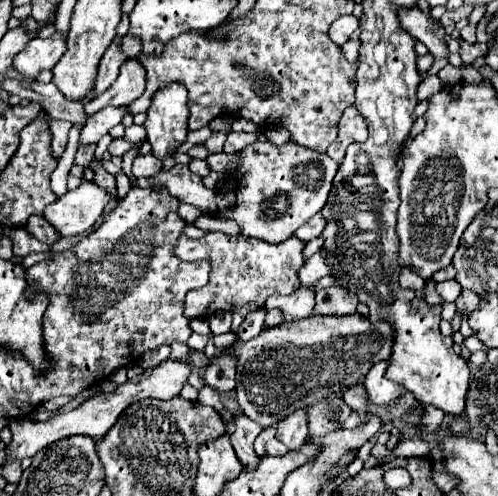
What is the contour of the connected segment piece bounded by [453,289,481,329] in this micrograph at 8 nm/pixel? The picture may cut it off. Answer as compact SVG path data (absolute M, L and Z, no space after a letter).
M463 289L463 291L461 291L461 295L457 297L455 305L457 305L457 313L455 313L453 323L455 323L455 329L459 329L461 319L463 319L463 317L467 317L467 315L471 315L471 313L481 305L481 297L479 297L477 293L469 291L469 289Z

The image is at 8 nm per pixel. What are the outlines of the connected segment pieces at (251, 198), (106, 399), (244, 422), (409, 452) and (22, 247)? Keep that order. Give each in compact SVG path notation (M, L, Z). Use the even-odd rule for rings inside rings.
M255 141L245 147L239 155L239 165L229 177L225 177L219 189L205 189L199 175L191 173L187 165L175 165L169 171L163 171L153 181L137 183L141 187L153 187L155 183L167 187L169 195L179 199L181 203L189 203L201 209L205 215L219 219L235 219L239 225L239 235L257 237L267 243L281 243L289 239L309 217L323 209L327 203L327 195L333 185L333 177L337 173L337 163L329 159L329 155L317 155L317 151L305 151L305 147L297 147L293 141L287 141L281 147L271 143Z
M163 361L159 367L155 369L147 369L143 371L141 375L129 379L125 385L119 385L115 391L111 393L101 393L101 395L95 395L91 399L87 399L81 407L69 411L69 413L61 413L61 415L55 415L53 419L45 421L45 423L31 423L31 421L25 421L25 419L13 419L9 423L9 429L13 431L13 441L11 445L7 447L7 459L25 459L25 457L33 457L41 447L49 445L49 443L55 443L57 439L63 439L63 437L69 437L69 435L89 435L93 437L95 441L103 439L107 435L107 431L115 425L115 421L119 419L119 415L135 401L141 401L141 399L171 399L173 395L177 395L181 391L181 387L187 383L189 379L189 373L191 373L191 367L183 365L183 363L177 363L177 361Z
M235 413L233 421L235 421L235 431L231 433L231 445L235 449L235 455L243 461L243 465L253 467L253 463L257 463L257 453L253 449L253 441L261 433L263 427L253 423L249 417L245 417L241 413Z
M409 439L409 441L399 443L393 449L393 455L395 457L427 457L429 451L431 451L429 443L425 443L421 439Z
M11 227L11 229L3 229L3 233L7 237L11 237L13 243L13 253L17 257L25 257L29 253L37 253L37 251L49 251L49 247L45 247L45 243L39 243L37 239L33 239L23 227Z

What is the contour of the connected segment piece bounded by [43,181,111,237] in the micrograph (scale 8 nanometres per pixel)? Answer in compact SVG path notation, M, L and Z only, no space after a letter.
M83 181L75 191L67 191L55 203L45 207L43 217L55 227L59 237L79 235L95 225L103 207L111 201L93 181Z

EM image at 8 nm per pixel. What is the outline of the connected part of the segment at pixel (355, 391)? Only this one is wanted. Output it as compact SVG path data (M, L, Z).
M357 383L357 385L353 385L351 389L347 389L347 391L343 393L343 401L351 407L351 411L359 413L361 423L367 421L367 403L369 403L369 401L367 401L367 391L365 391L363 383Z

